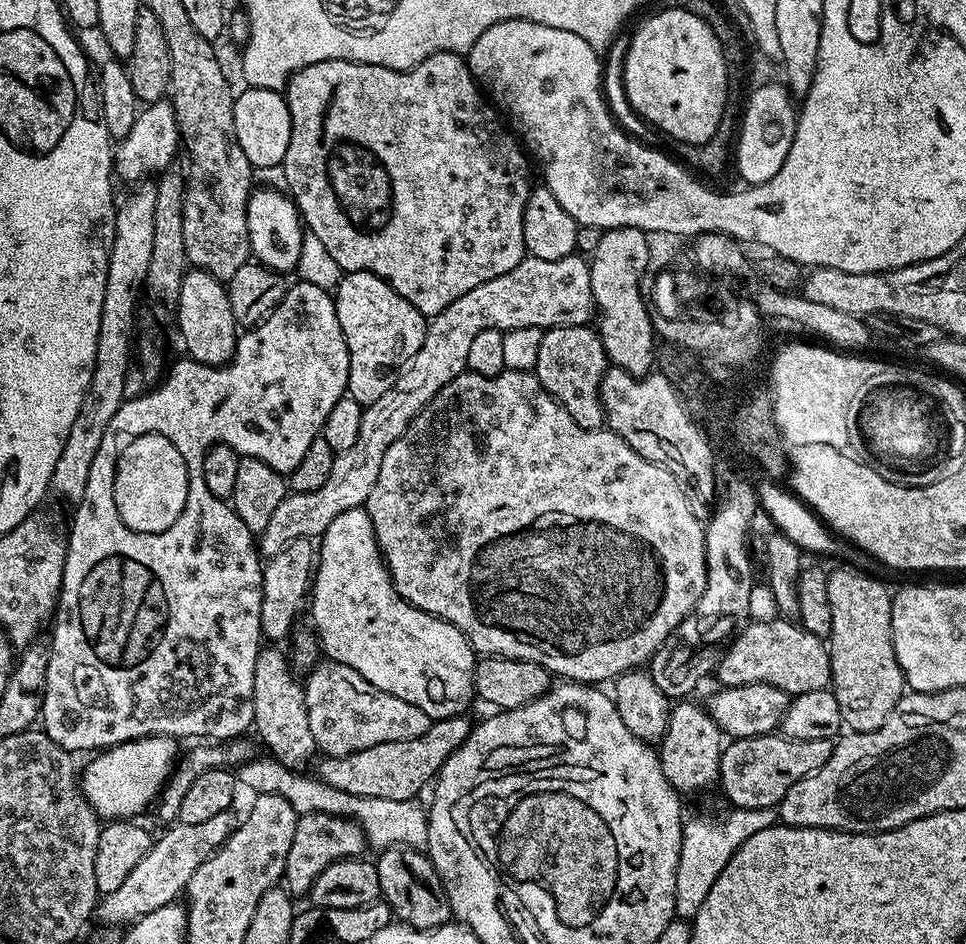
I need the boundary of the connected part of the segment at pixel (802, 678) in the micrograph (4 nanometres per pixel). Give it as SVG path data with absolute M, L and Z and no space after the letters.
M788 618L745 623L724 650L724 657L720 660L719 683L725 688L769 684L778 686L778 690L793 698L807 691L822 691L832 683L827 643Z

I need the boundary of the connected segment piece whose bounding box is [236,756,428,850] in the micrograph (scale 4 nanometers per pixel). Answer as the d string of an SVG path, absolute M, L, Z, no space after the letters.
M270 756L253 757L245 761L236 772L237 781L243 787L245 785L255 795L278 794L293 806L298 816L324 813L355 820L367 834L369 845L374 848L376 846L378 850L397 846L420 848L427 845L428 813L427 807L422 806L421 799L398 800L347 794L344 790L322 783L317 777L308 778L304 775L306 774L288 768Z

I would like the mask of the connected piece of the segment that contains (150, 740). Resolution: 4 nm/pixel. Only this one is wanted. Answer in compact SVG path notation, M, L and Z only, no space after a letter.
M147 736L115 744L113 748L97 751L88 765L83 765L80 789L97 816L105 821L132 820L161 799L168 777L177 759L177 741L171 736Z

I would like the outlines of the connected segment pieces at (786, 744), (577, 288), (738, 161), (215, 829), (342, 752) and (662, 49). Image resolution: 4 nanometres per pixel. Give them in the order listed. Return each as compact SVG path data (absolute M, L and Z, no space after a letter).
M783 734L732 740L723 745L720 754L718 788L724 791L732 808L775 809L782 798L786 798L786 790L790 790L790 786L802 782L802 778L814 774L830 762L832 745L832 740L796 741Z
M573 254L561 260L547 260L525 255L524 259L518 262L518 266L514 266L514 270L510 270L498 278L490 278L490 282L482 282L482 286L474 286L474 290L470 290L470 294L462 294L462 298L450 302L450 306L446 306L446 310L442 310L427 321L422 346L418 350L418 354L414 354L412 361L404 367L395 386L386 390L386 394L382 394L382 398L378 398L378 402L364 408L362 426L358 426L358 442L354 442L354 446L350 446L350 450L336 453L334 470L330 470L330 478L326 482L326 486L313 492L292 492L284 497L278 510L274 510L266 530L259 533L258 536L258 551L261 557L267 558L278 554L278 550L282 550L298 538L323 536L325 530L330 526L330 522L334 522L334 518L338 518L338 514L351 508L361 507L367 501L370 490L374 490L374 482L378 482L378 470L382 470L382 458L386 458L386 450L390 450L392 443L407 430L412 419L421 412L424 405L429 404L436 397L438 390L442 390L442 386L446 386L446 382L450 382L457 374L467 369L467 354L470 346L473 339L482 331L491 328L501 330L565 328L571 324L587 325L593 316L594 305L590 288L589 261L580 254Z
M783 83L764 84L753 90L744 108L744 125L740 132L738 128L738 139L734 144L734 168L736 164L745 185L766 182L782 170L782 162L786 162L786 154L790 154L790 146L796 137L798 108L792 103L794 97Z
M229 810L222 814L217 814L215 818L210 818L207 822L194 822L193 824L173 823L164 832L164 837L157 839L152 845L152 849L130 870L130 878L118 886L118 890L107 893L97 903L94 913L95 919L101 920L104 926L131 925L137 920L141 920L146 914L158 910L162 906L173 903L176 896L187 889L190 878L202 862L206 862L208 857L218 848L222 848L230 838L230 834L235 830L238 823L238 816L235 811Z
M336 660L321 662L307 673L304 701L310 714L310 731L324 756L345 756L378 746L378 742L421 736L426 734L430 723L428 715L418 710L418 706L410 706L410 702L402 702L402 698L394 698L394 694L370 686L358 670L350 670L350 666Z
M669 6L637 30L624 60L624 92L641 121L661 128L681 140L681 145L702 146L722 127L728 75L730 69L714 30L684 8Z

